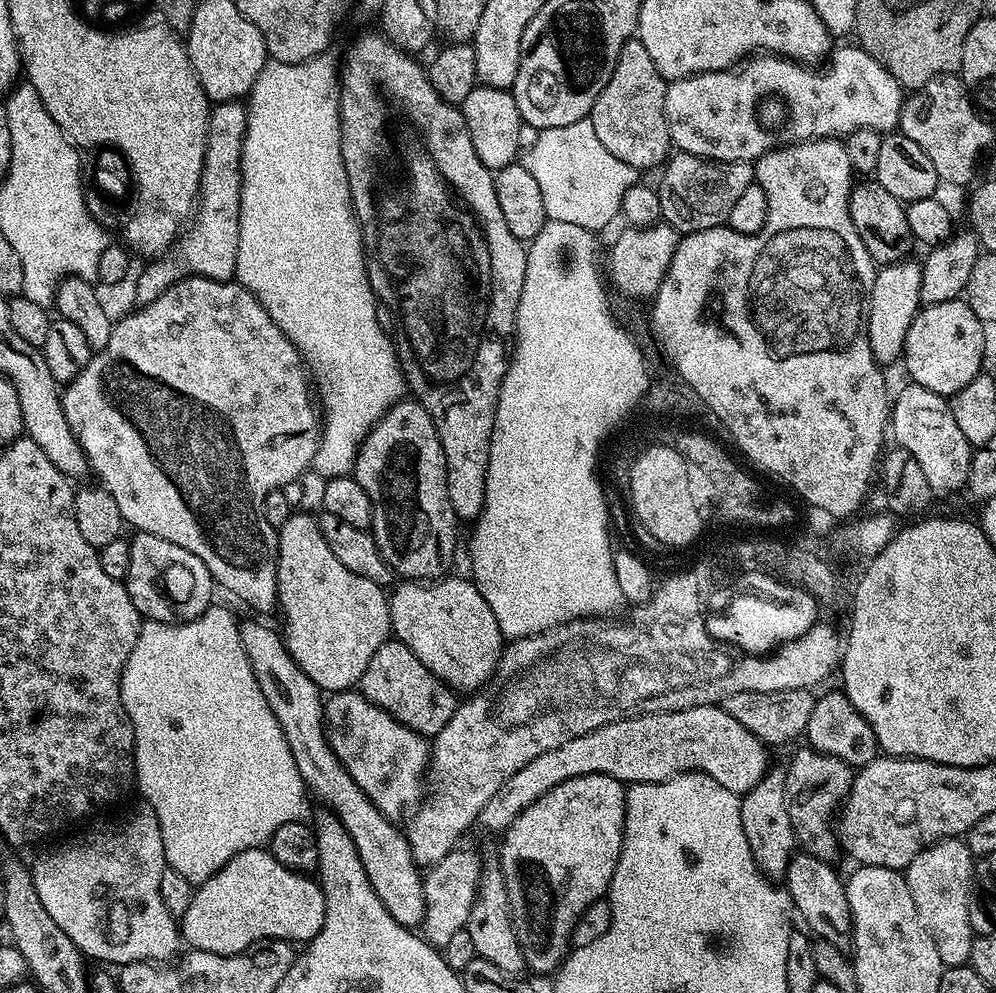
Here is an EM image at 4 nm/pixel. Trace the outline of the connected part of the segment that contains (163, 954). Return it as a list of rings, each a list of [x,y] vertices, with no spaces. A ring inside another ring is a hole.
[[[141,808],[141,812],[136,812],[109,828],[96,828],[93,832],[38,857],[36,865],[31,865],[30,868],[32,885],[42,906],[46,906],[46,914],[50,914],[54,922],[58,922],[58,926],[85,957],[109,960],[115,966],[139,960],[168,962],[177,955],[176,947],[182,944],[177,921],[170,910],[166,910],[160,893],[166,861],[158,818],[151,808]]]

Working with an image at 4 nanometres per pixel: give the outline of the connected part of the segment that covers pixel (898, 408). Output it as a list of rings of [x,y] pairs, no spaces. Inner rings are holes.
[[[907,383],[893,399],[890,408],[890,434],[894,436],[895,445],[906,449],[922,466],[922,474],[926,474],[926,482],[930,482],[933,493],[956,492],[965,487],[970,474],[972,457],[974,453],[973,445],[970,444],[962,430],[958,427],[958,422],[954,421],[951,405],[949,401],[933,391],[926,390],[920,384]]]

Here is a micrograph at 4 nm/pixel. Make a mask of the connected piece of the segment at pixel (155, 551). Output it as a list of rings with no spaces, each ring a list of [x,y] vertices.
[[[149,532],[133,537],[130,540],[130,574],[126,587],[130,598],[136,596],[134,606],[140,604],[137,610],[144,608],[141,617],[145,617],[148,612],[176,612],[176,624],[188,624],[198,619],[213,603],[212,588],[214,589],[212,575],[210,570],[206,570],[202,558]]]

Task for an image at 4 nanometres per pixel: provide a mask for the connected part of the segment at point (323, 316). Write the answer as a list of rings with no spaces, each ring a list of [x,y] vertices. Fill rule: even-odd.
[[[313,58],[302,64],[283,64],[274,59],[260,72],[256,84],[252,87],[246,100],[248,109],[248,129],[244,135],[240,173],[240,237],[238,238],[238,258],[236,259],[235,279],[246,290],[250,290],[258,298],[260,305],[268,311],[270,318],[290,338],[290,342],[300,352],[305,365],[318,389],[318,396],[324,399],[322,404],[322,431],[320,447],[317,448],[311,467],[316,468],[320,478],[346,476],[353,471],[356,454],[365,436],[393,404],[405,399],[406,385],[404,373],[400,371],[400,361],[396,355],[393,341],[384,333],[380,320],[376,317],[378,301],[368,281],[368,267],[364,265],[364,238],[360,234],[360,223],[356,221],[356,213],[352,210],[352,195],[346,178],[346,166],[340,149],[340,82],[337,69],[323,64],[323,59]]]

